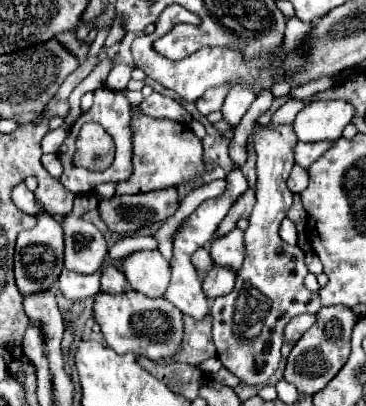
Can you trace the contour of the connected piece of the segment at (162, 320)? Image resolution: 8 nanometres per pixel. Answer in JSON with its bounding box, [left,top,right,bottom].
[93,290,183,360]

